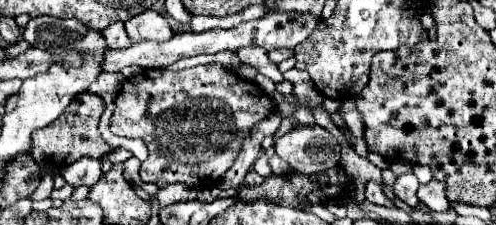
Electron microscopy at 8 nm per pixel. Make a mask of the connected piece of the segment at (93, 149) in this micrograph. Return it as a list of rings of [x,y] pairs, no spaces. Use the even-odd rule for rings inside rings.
[[[89,91],[78,94],[60,115],[50,125],[34,131],[32,134],[32,148],[40,148],[46,154],[46,162],[52,166],[68,166],[70,162],[82,158],[82,156],[102,157],[109,149],[107,143],[98,131],[98,120],[104,112],[104,102],[96,94]],[[68,156],[74,156],[74,160],[68,160]]]

